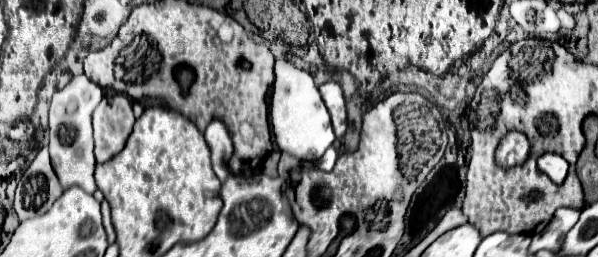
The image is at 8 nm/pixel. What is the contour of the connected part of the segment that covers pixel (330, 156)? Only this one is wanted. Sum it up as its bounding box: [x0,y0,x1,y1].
[320,148,338,172]

